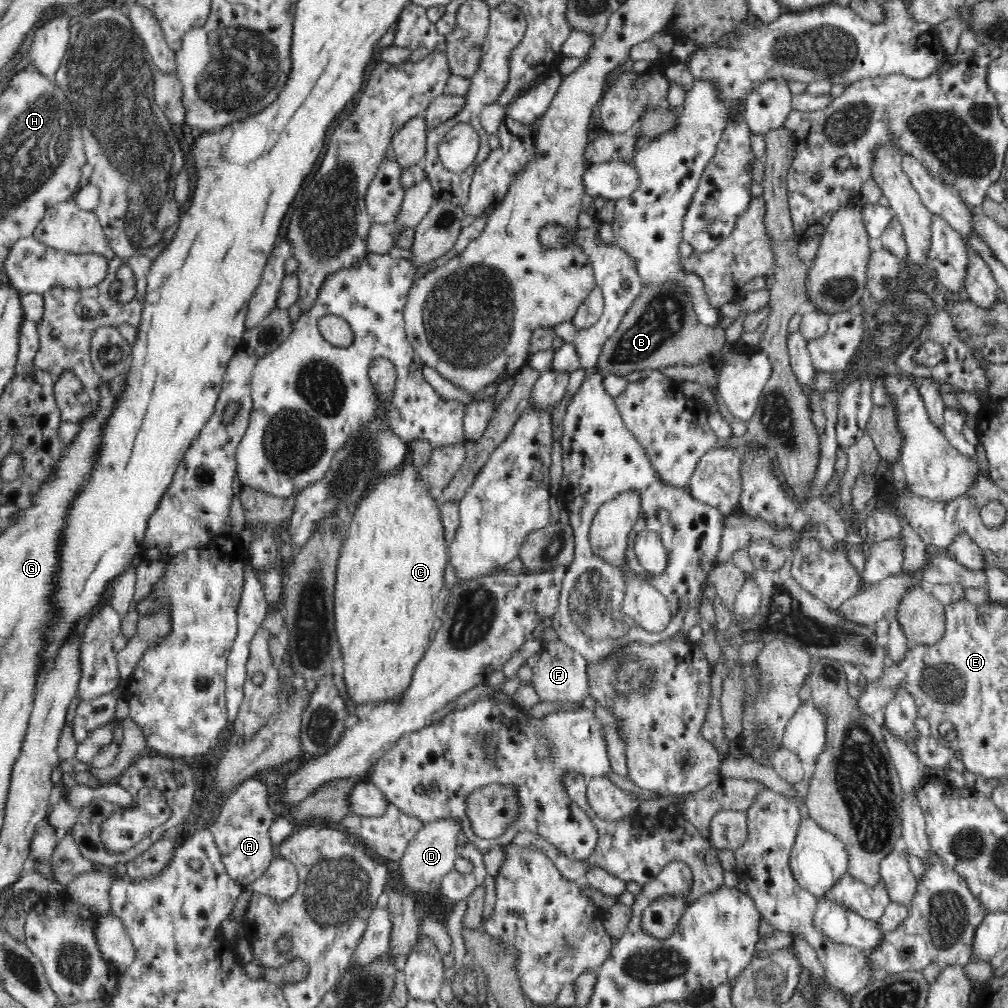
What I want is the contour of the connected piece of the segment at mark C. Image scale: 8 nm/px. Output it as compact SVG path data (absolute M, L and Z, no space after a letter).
M411 461L406 462L405 467L400 471L395 471L393 475L386 476L380 484L377 484L365 498L362 504L354 511L353 519L348 526L348 536L343 540L337 569L335 574L334 592L334 626L336 636L341 650L341 657L344 660L344 684L348 686L348 698L350 702L356 702L356 706L366 704L366 702L398 702L404 698L410 682L412 682L414 668L421 659L421 656L429 647L430 634L436 628L441 596L445 590L444 568L448 560L447 544L445 541L444 527L440 517L440 505L437 504L434 492L427 483L425 477L418 477L414 465Z

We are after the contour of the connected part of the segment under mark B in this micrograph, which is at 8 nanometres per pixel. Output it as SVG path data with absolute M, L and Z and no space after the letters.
M672 281L661 285L648 283L643 287L625 319L604 344L596 365L602 377L627 376L634 371L646 373L659 367L680 365L681 362L690 366L715 362L715 357L725 346L725 330L719 326L706 327L698 321L695 304L685 289Z

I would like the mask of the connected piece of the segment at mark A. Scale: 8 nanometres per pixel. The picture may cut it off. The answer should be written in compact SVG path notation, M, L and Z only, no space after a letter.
M255 777L240 784L223 801L223 807L211 829L221 853L222 863L230 878L236 883L242 886L251 885L272 864L275 855L269 830L275 821L276 814L270 809L270 794L265 784Z

